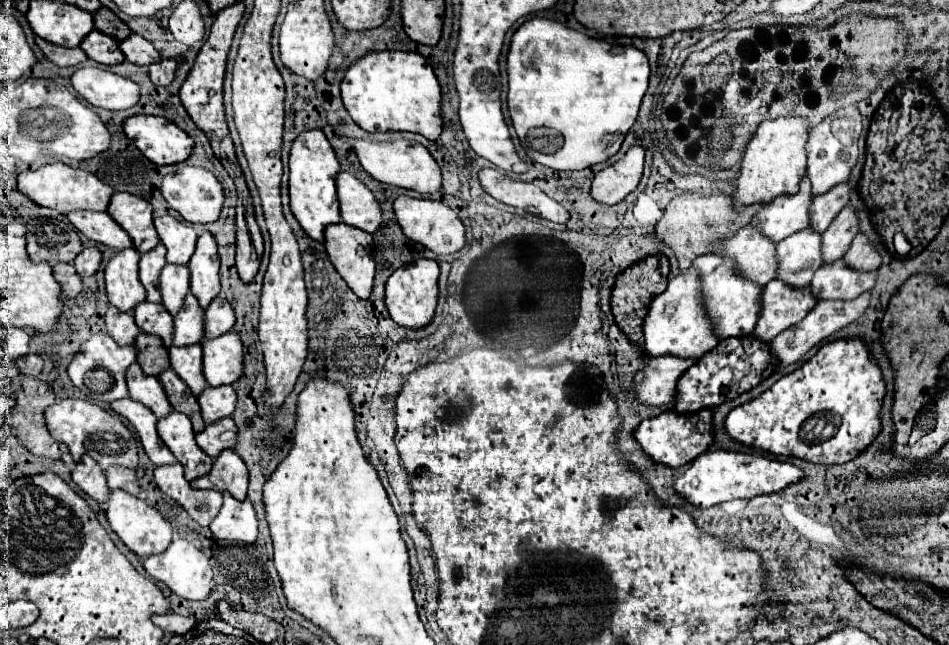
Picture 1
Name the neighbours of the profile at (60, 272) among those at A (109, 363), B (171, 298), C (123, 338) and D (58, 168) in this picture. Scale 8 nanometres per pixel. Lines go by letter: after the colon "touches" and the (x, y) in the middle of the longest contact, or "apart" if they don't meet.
A: apart
B: apart
C: apart
D: apart

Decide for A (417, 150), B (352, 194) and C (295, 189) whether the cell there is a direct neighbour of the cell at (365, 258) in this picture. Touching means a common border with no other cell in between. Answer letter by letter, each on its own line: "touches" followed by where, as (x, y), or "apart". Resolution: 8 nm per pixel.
A: apart
B: touches (356, 227)
C: touches (326, 227)

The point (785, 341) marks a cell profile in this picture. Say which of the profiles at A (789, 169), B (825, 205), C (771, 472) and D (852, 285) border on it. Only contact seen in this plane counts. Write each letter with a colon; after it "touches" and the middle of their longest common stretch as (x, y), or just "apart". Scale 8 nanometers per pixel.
A: apart
B: apart
C: apart
D: touches (843, 300)

